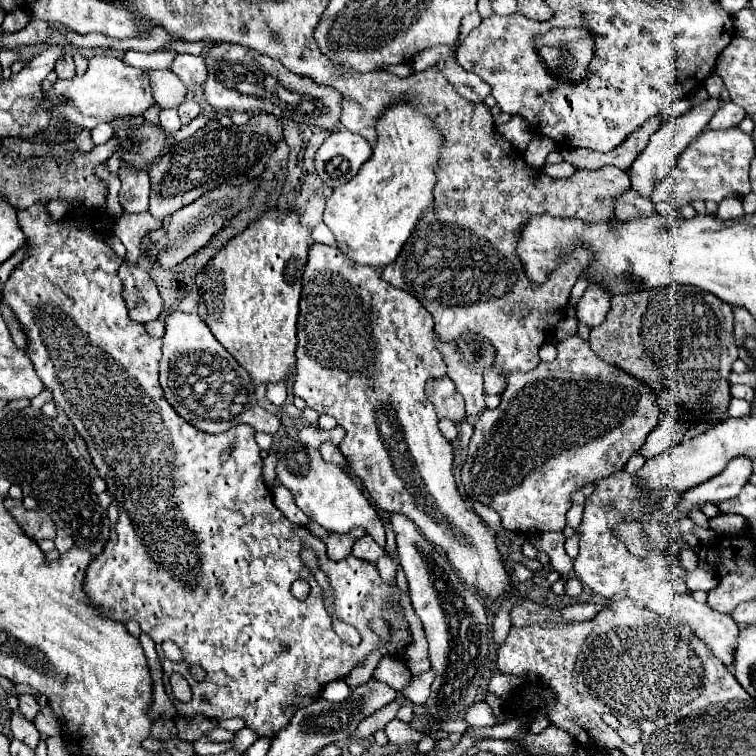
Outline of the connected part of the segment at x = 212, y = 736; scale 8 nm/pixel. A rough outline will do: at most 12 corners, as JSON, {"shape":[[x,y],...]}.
{"shape":[[216,727],[204,736],[215,742],[232,741],[234,732]]}

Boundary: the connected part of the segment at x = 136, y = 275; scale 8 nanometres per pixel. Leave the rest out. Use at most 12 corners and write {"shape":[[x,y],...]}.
{"shape":[[122,264],[124,302],[134,322],[160,316],[162,300],[146,270]]}

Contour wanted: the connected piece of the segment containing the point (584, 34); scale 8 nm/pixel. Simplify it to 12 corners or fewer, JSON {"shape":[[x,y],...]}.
{"shape":[[552,28],[534,46],[548,72],[584,80],[594,56],[586,28]]}

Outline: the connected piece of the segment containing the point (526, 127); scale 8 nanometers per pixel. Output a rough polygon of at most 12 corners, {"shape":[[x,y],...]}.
{"shape":[[512,116],[510,122],[498,126],[508,142],[520,152],[526,150],[534,136],[522,116]]}

